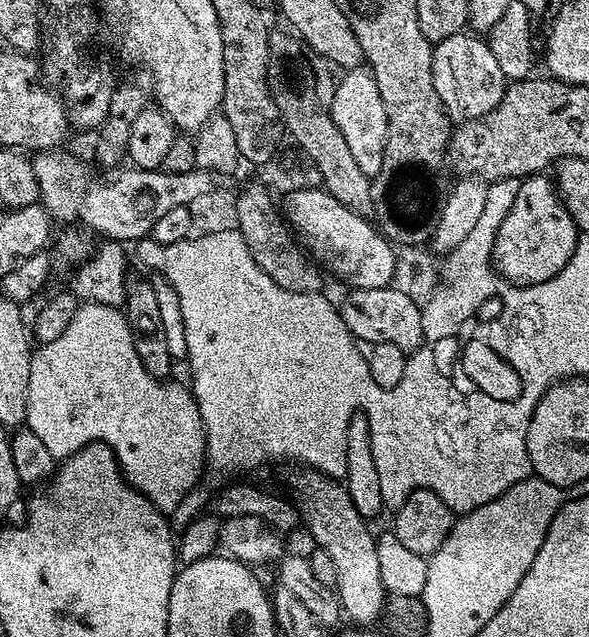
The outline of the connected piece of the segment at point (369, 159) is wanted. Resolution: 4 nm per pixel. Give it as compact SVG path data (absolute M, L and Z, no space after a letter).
M350 68L337 79L332 99L332 117L334 126L342 130L342 138L346 138L346 146L350 146L350 154L354 154L354 162L358 162L362 174L369 178L376 176L386 142L386 110L382 106L371 68Z

